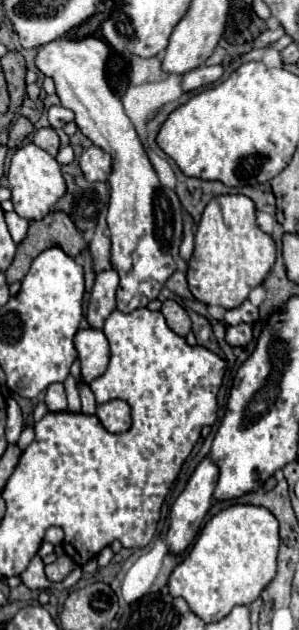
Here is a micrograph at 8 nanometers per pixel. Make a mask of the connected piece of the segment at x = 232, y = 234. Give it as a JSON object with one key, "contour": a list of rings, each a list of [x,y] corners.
{"contour":[[[246,195],[214,197],[198,223],[194,253],[188,261],[188,287],[192,295],[206,305],[222,305],[226,309],[240,307],[248,293],[258,287],[270,273],[276,259],[276,245],[256,223],[256,205]]]}

